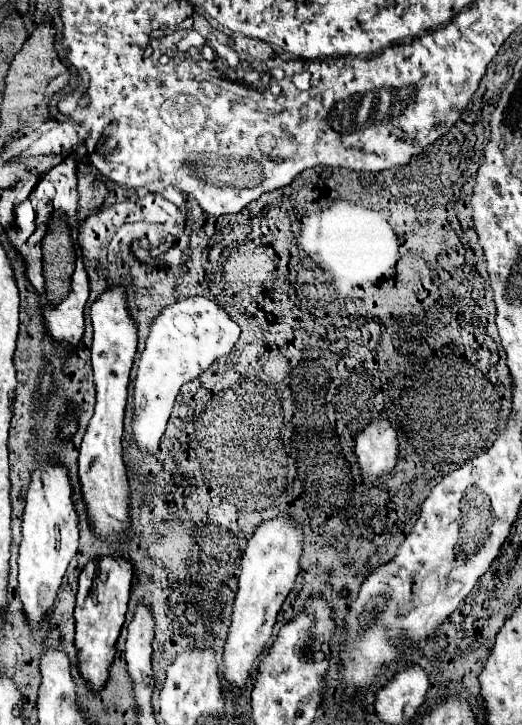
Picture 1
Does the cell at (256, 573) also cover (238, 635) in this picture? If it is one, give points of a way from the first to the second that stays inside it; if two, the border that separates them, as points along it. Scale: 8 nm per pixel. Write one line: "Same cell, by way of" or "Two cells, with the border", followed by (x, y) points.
Same cell, by way of (245, 627)

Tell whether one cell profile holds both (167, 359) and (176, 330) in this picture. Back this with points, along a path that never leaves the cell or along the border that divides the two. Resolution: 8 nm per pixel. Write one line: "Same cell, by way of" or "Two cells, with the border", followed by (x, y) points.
Same cell, by way of (175, 345)

